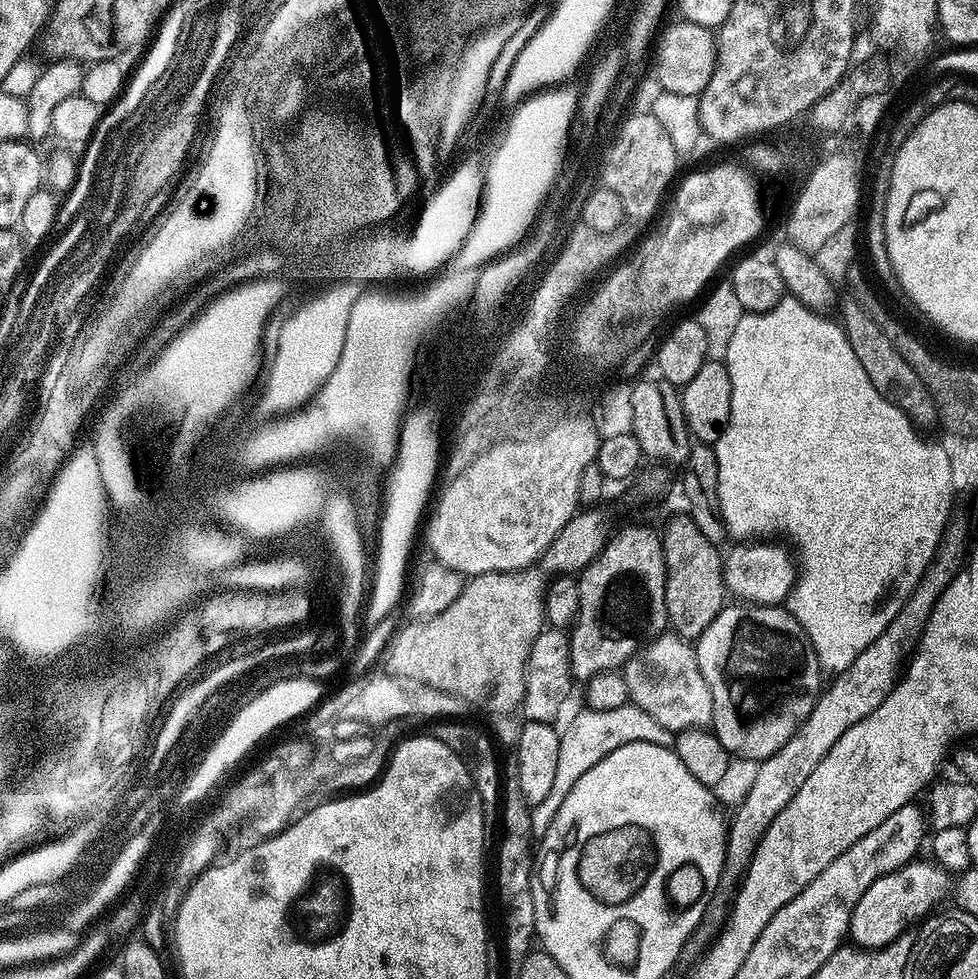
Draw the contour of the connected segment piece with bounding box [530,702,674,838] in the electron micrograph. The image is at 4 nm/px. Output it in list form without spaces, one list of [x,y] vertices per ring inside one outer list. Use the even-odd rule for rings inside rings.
[[[629,702],[622,706],[614,706],[614,710],[594,710],[585,707],[583,711],[569,722],[568,729],[560,732],[558,771],[554,774],[554,787],[540,804],[531,805],[533,837],[543,838],[550,830],[550,822],[554,822],[554,814],[558,814],[562,802],[566,802],[566,794],[574,790],[574,782],[578,782],[578,778],[582,778],[586,770],[598,766],[598,762],[606,758],[606,754],[614,754],[614,750],[630,742],[650,742],[663,748],[673,747],[674,733],[664,728],[662,722],[654,722],[654,718],[650,718],[650,714],[646,714],[646,710],[642,710],[637,704]]]

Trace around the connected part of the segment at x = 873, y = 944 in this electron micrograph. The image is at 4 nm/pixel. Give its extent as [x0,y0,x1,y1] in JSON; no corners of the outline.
[848,858,953,950]

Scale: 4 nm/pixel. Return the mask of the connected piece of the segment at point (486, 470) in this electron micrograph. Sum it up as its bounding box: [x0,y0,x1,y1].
[428,427,597,578]

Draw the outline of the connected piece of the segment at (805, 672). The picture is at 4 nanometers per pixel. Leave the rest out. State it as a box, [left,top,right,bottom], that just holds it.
[694,603,822,762]

